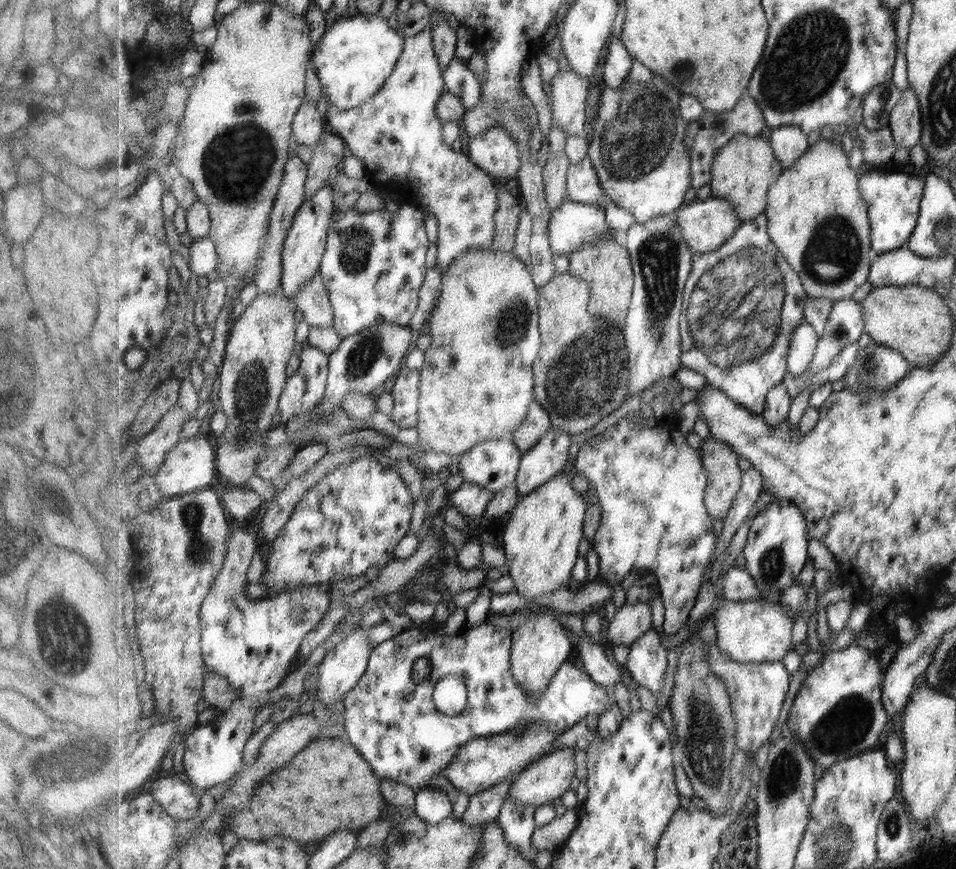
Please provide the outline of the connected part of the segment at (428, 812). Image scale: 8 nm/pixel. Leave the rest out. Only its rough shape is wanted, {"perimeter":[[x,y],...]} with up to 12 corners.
{"perimeter":[[439,788],[416,793],[416,814],[429,824],[453,816],[453,802]]}

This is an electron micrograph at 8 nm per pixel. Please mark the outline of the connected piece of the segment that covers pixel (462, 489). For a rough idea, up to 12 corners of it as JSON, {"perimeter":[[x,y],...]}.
{"perimeter":[[464,481],[450,501],[469,521],[484,514],[495,494]]}

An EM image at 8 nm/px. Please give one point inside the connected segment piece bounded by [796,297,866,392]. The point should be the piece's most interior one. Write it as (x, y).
(845, 326)

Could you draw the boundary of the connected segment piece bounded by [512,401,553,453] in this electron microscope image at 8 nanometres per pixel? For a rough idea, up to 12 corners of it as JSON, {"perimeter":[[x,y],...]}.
{"perimeter":[[534,401],[513,434],[519,451],[533,449],[552,428],[549,412]]}

